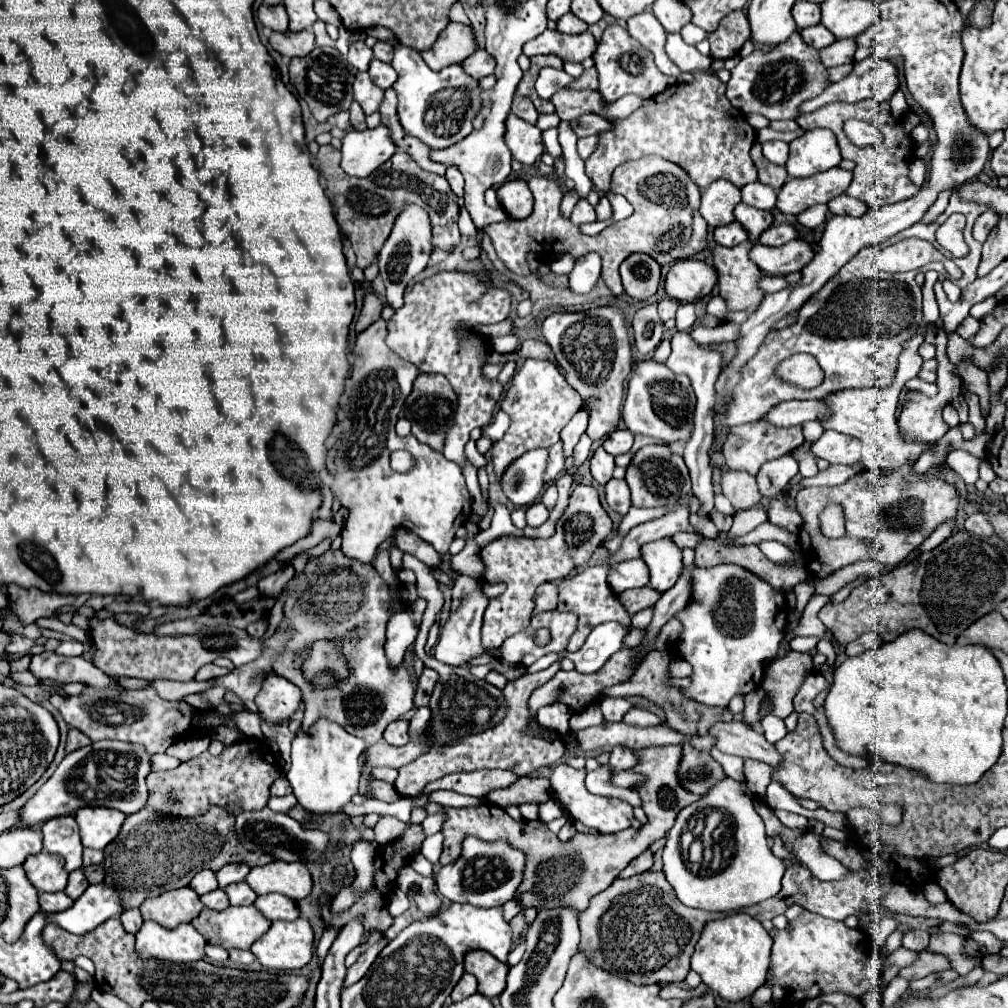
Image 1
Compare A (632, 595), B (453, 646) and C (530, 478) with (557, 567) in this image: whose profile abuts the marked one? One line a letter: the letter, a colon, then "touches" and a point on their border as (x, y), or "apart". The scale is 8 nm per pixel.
A: apart
B: touches (481, 626)
C: apart

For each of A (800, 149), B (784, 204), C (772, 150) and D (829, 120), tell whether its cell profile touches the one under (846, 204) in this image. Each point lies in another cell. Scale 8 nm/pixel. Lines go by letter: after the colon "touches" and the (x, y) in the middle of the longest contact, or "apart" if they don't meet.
A: apart
B: touches (836, 196)
C: apart
D: touches (858, 198)

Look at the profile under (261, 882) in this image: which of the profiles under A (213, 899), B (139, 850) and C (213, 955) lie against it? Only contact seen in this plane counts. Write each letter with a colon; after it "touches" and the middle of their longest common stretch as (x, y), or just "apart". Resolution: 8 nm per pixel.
A: apart
B: touches (262, 864)
C: apart

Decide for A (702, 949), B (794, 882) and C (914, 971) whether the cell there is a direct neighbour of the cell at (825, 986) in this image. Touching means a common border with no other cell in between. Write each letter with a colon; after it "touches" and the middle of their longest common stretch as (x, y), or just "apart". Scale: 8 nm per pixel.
A: touches (770, 952)
B: touches (823, 916)
C: apart

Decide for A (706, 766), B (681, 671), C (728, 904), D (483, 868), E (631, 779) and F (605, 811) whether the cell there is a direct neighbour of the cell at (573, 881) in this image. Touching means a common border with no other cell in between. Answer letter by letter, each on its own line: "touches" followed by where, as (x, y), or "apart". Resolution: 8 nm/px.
A: touches (678, 775)
B: apart
C: touches (680, 810)
D: touches (493, 841)
E: touches (640, 775)
F: touches (607, 833)

